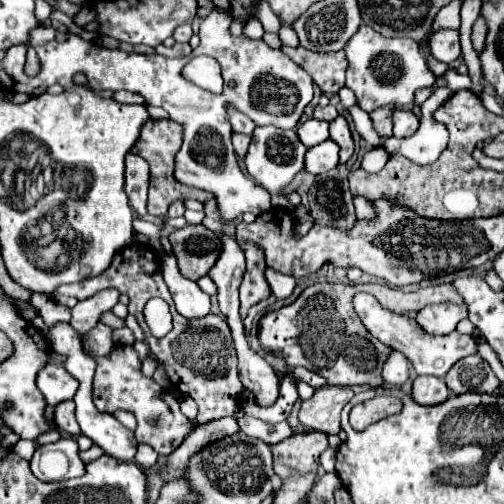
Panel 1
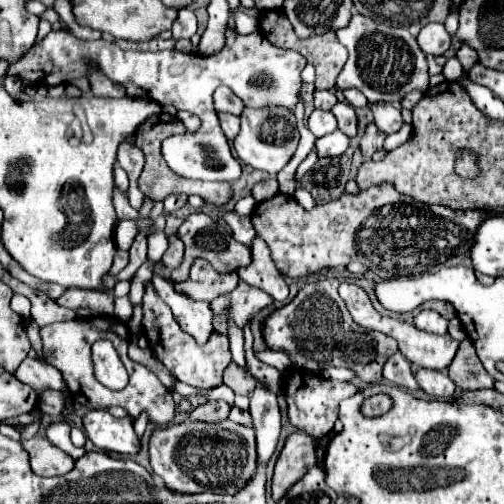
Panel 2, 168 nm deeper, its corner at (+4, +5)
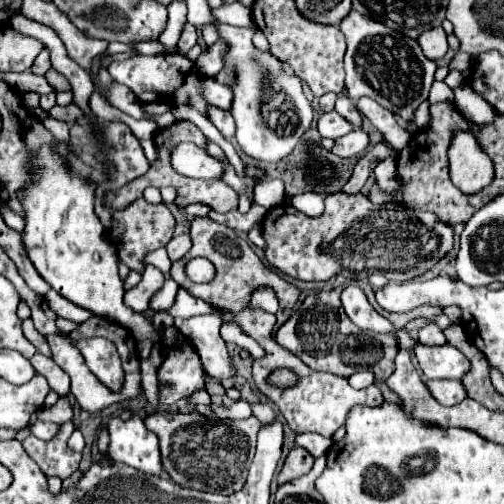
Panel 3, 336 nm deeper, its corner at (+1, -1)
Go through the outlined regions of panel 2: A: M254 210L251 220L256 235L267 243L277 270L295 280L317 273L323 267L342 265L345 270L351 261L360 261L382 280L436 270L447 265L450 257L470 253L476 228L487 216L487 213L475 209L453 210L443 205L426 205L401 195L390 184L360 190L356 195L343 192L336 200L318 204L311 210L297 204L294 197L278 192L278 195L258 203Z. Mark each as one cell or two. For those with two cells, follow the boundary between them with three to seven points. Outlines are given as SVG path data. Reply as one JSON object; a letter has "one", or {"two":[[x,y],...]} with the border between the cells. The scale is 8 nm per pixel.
{"A":"one"}

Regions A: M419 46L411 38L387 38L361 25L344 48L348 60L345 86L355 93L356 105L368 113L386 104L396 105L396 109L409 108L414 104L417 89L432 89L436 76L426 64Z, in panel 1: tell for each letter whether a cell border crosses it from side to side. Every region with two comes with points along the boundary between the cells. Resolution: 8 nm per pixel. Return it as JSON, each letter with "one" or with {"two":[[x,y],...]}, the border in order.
{"A":"one"}

